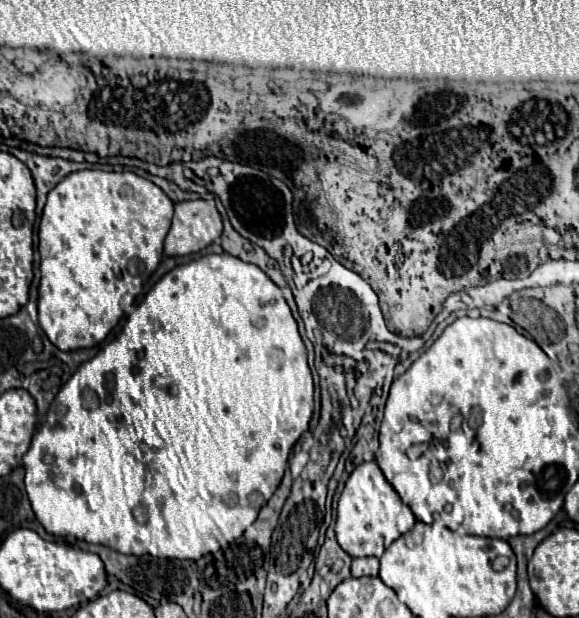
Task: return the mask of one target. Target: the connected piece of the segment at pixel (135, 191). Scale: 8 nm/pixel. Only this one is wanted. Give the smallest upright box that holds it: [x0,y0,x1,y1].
[39,172,173,350]

